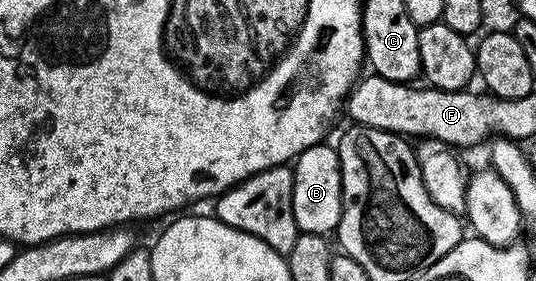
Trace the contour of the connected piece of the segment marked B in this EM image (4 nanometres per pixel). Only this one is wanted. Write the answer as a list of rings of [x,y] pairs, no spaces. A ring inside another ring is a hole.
[[[324,141],[305,149],[293,161],[293,217],[300,232],[330,236],[341,221],[343,182],[338,150]]]

